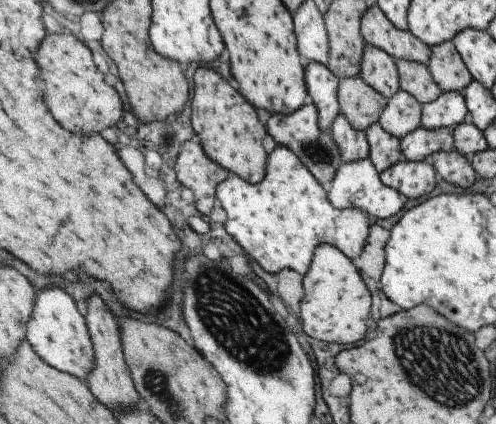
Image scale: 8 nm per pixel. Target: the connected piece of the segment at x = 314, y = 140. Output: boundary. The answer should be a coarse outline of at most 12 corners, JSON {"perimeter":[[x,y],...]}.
{"perimeter":[[313,104],[270,114],[266,134],[327,184],[339,148]]}

